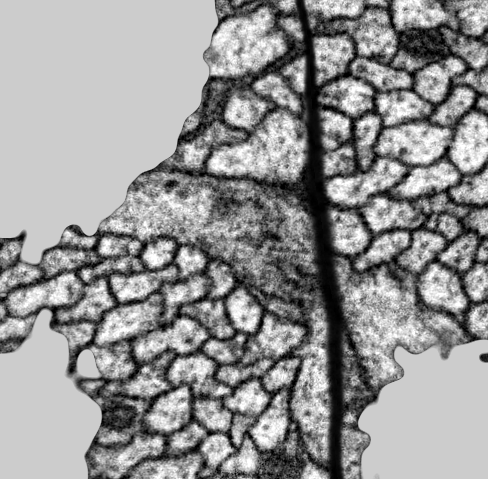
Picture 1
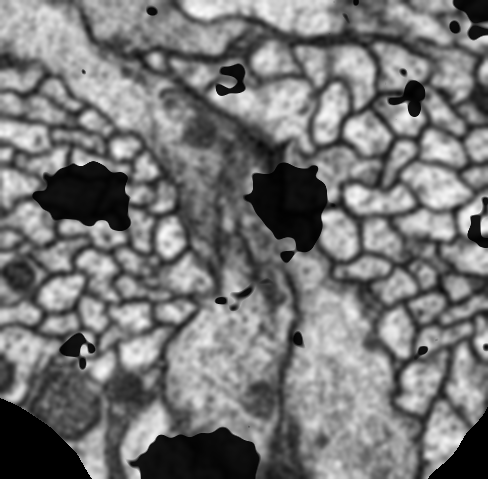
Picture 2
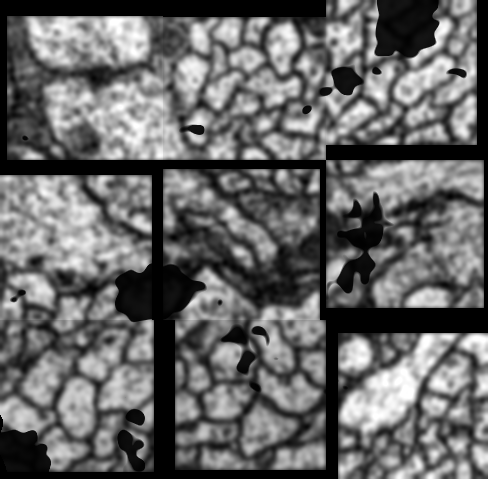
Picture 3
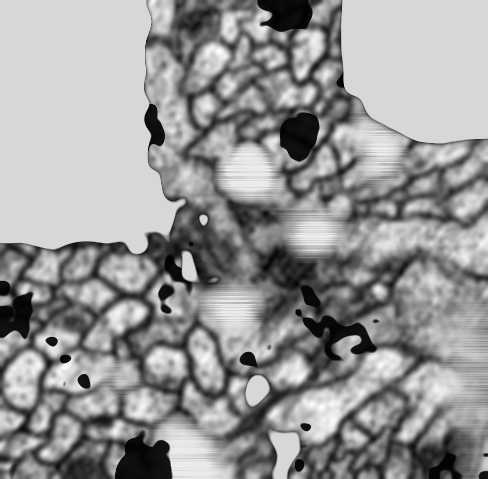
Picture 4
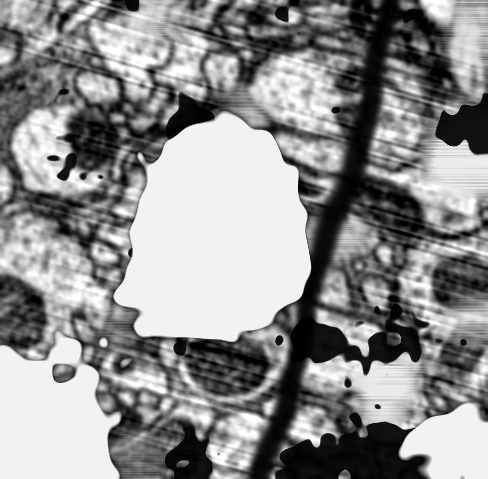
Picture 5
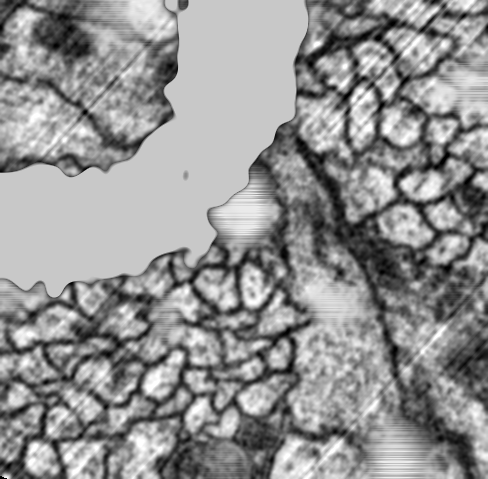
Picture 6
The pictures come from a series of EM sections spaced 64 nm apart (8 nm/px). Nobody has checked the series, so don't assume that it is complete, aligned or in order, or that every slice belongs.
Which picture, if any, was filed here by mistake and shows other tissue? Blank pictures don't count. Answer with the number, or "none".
5

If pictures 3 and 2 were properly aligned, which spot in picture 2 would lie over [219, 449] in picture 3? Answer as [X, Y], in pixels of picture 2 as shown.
[447, 91]

